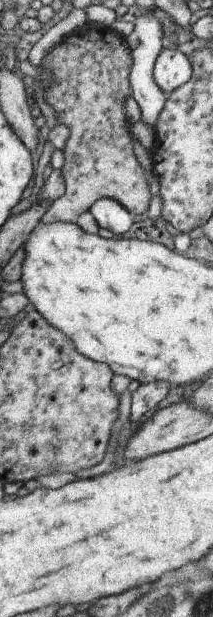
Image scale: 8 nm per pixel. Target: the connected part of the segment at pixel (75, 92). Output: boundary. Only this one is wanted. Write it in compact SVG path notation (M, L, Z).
M86 23L63 37L44 53L39 67L51 76L51 82L45 85L44 101L52 107L56 121L68 128L68 137L64 142L61 176L64 193L57 197L45 209L40 222L74 222L79 213L85 212L94 200L107 197L117 201L130 215L140 215L148 210L150 193L140 164L132 150L133 135L130 123L124 115L124 99L130 95L129 71L131 66L130 50L126 41L114 30L99 23Z

